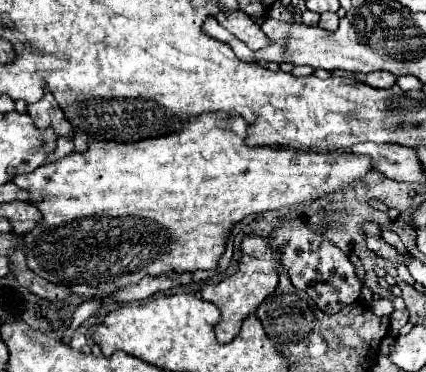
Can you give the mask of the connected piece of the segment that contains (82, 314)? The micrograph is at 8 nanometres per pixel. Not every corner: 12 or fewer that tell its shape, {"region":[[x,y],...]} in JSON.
{"region":[[102,298],[80,304],[62,341],[69,344],[76,329],[95,314]]}

